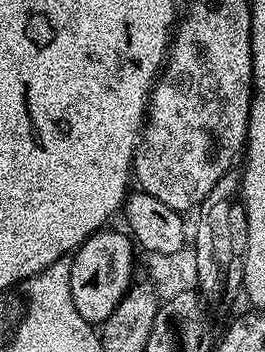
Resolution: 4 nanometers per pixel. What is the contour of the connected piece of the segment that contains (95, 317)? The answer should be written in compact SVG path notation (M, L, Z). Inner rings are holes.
M106 227L100 233L93 233L72 254L71 299L75 299L79 315L83 315L83 319L90 323L106 321L111 311L119 307L119 303L125 298L125 292L135 280L134 242L124 232L112 233L111 230L112 228Z

